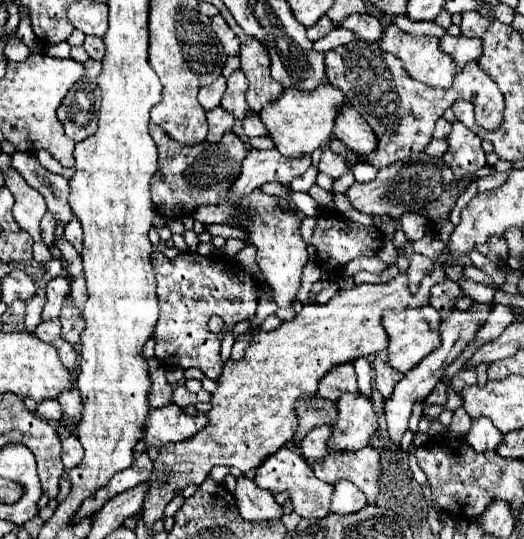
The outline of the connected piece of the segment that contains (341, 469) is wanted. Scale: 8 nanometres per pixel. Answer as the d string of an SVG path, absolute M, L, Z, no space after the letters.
M364 446L356 452L346 450L328 450L322 460L310 462L316 478L334 484L342 478L354 482L374 504L378 496L378 462L380 456L372 446Z

